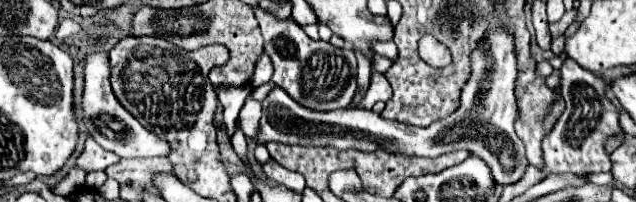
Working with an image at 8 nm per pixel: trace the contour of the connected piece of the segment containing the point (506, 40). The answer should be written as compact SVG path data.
M491 23L485 37L471 51L471 73L461 89L461 105L457 111L443 121L431 123L429 127L415 127L399 121L385 119L373 111L361 107L345 107L335 111L315 111L299 105L281 87L275 87L267 99L263 99L263 117L255 143L285 143L303 147L333 147L333 149L359 149L397 153L405 157L439 157L449 151L467 149L477 157L483 157L493 171L497 183L509 185L527 167L525 145L517 137L513 123L517 119L515 103L515 79L517 79L517 57L515 57L513 33L501 25Z

